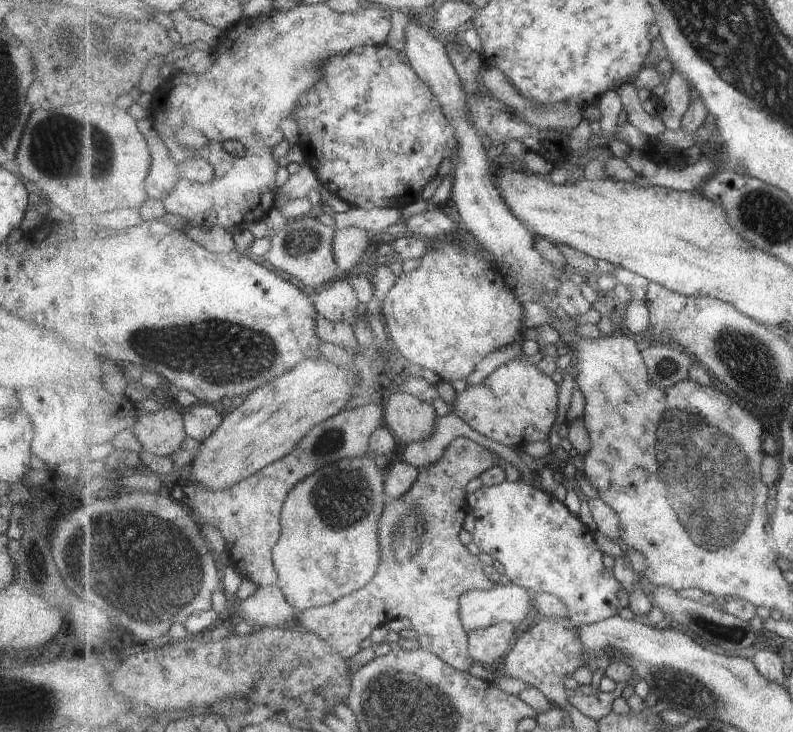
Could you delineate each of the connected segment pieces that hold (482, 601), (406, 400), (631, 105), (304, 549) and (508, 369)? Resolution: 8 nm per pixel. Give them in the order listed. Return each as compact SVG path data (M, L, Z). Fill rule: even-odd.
M512 581L503 585L497 583L491 590L473 590L465 592L460 599L460 616L464 622L464 628L471 632L475 628L490 628L495 624L510 623L518 625L529 618L531 610L535 608L533 603L534 593L530 592L525 586L514 584Z
M392 393L384 410L384 423L405 445L425 440L433 434L437 412L429 402L411 394Z
M625 81L617 92L623 98L627 121L641 134L648 138L656 138L663 134L665 130L668 130L661 118L651 116L645 112L643 102L639 98L639 92L633 81Z
M351 458L327 464L309 476L309 480L303 480L293 488L293 496L285 502L285 512L281 516L283 536L274 554L277 572L281 576L278 585L297 615L311 608L334 604L367 586L377 575L381 562L380 526L377 524L389 500L385 492L385 472L385 467L377 466L370 458Z
M513 359L500 365L478 386L467 387L457 394L453 413L476 432L499 445L520 449L531 442L545 442L557 420L558 386L537 364Z

